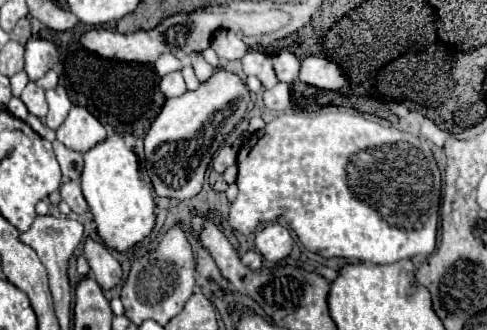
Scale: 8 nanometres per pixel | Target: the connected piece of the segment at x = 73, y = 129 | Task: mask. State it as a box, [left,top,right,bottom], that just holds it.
[57,106,109,154]

